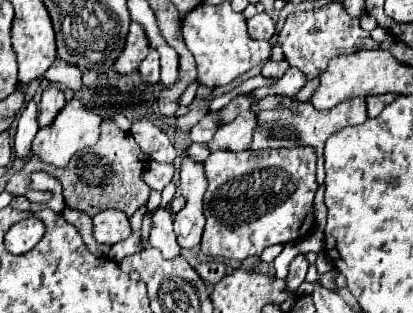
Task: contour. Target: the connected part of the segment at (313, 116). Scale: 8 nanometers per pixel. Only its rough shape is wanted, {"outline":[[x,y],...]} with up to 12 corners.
{"outline":[[366,98],[316,110],[296,101],[262,110],[252,150],[314,146],[324,184],[324,142],[362,124]]}

